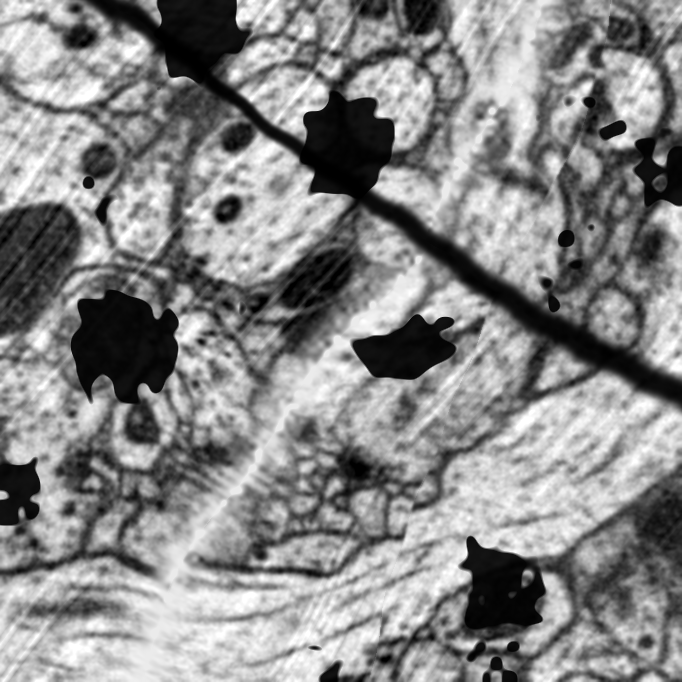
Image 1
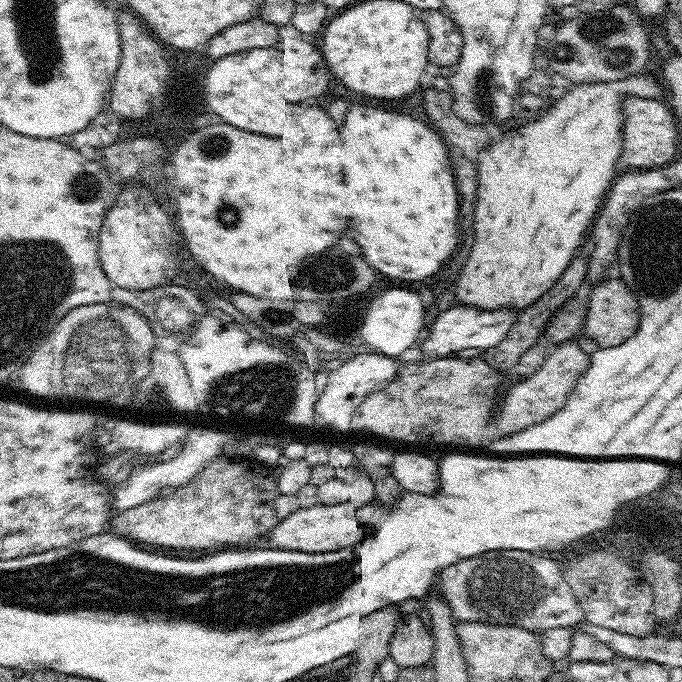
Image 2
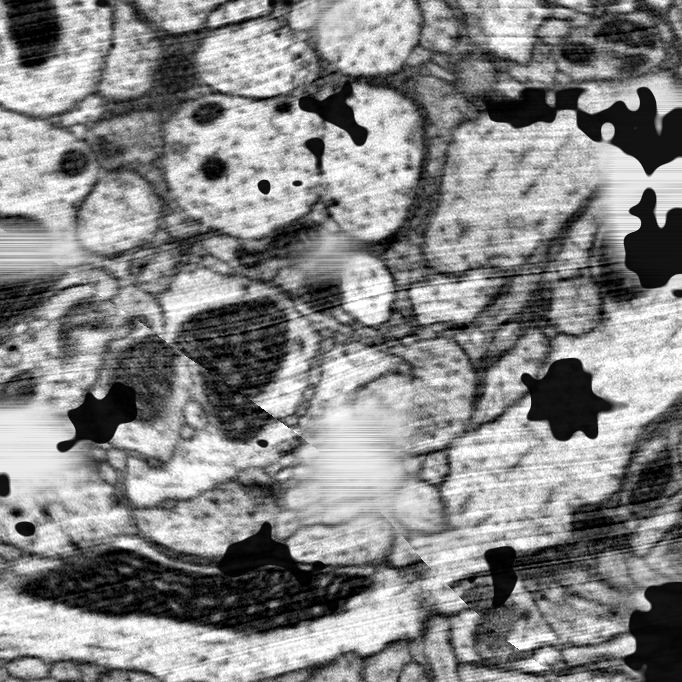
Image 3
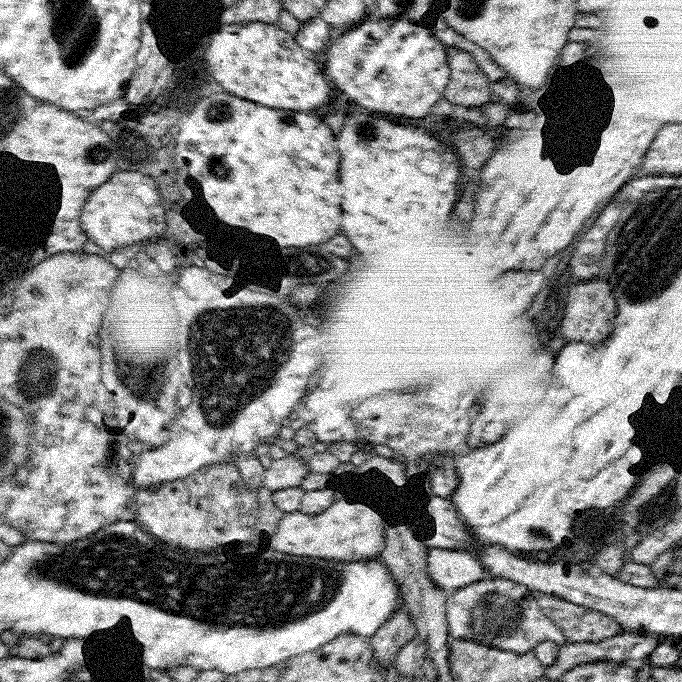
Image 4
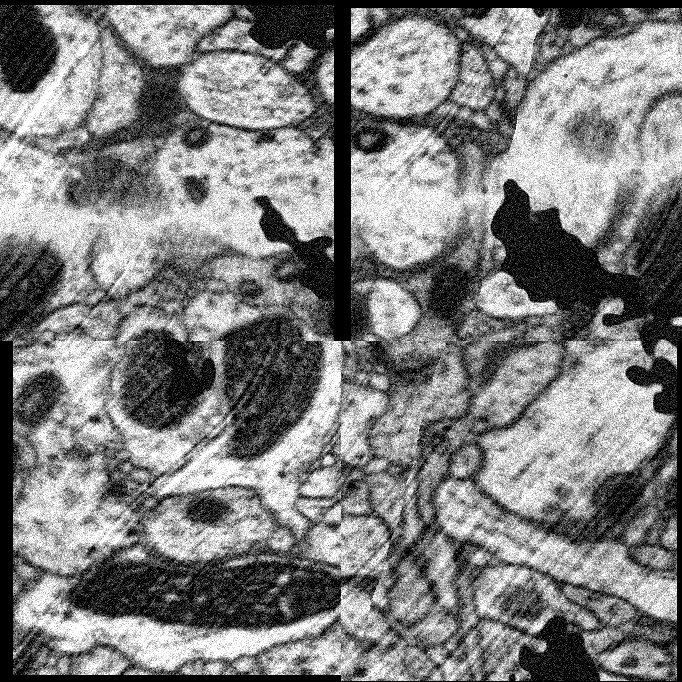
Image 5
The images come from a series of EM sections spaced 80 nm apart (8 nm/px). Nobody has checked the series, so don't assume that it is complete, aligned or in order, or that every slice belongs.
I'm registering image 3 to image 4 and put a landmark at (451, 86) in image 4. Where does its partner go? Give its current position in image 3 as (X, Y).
(425, 31)

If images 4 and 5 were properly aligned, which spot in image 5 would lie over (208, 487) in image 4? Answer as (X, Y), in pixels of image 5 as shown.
(230, 504)

